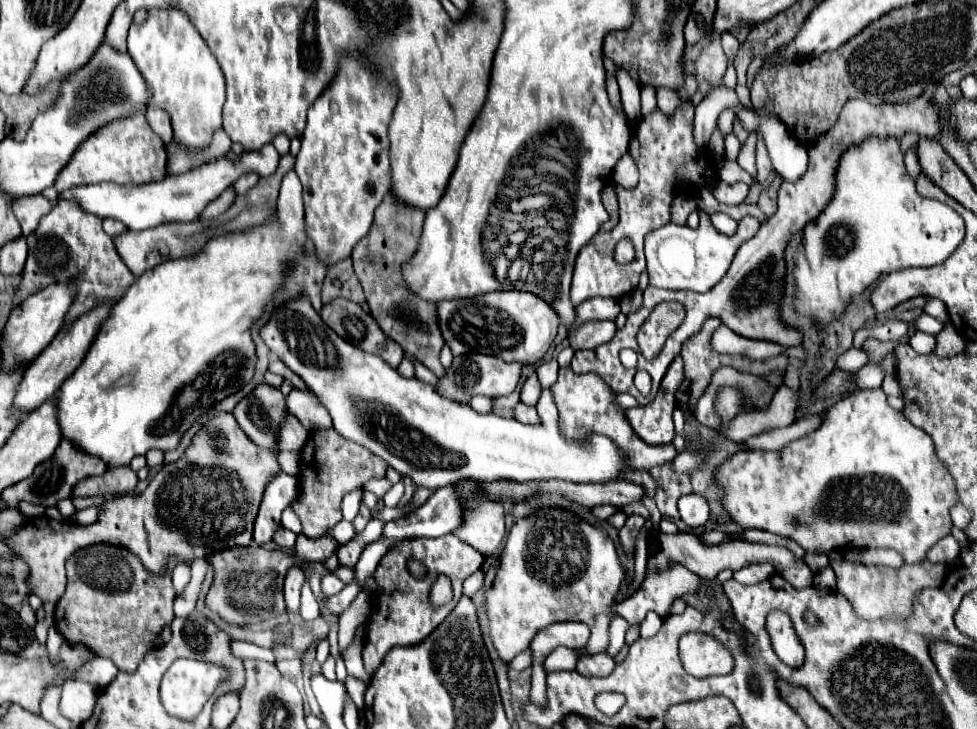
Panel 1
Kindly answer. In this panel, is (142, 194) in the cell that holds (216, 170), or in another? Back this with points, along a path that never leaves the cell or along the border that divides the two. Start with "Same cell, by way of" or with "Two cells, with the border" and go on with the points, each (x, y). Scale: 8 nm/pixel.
Same cell, by way of (165, 191)

